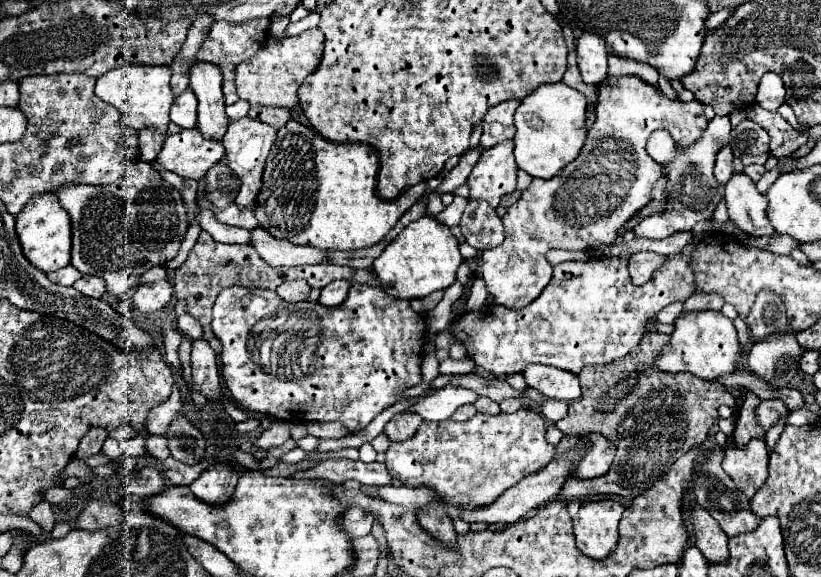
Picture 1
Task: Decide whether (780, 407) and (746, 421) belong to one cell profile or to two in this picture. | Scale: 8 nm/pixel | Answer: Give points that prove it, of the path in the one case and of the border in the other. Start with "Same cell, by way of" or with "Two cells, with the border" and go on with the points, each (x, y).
Two cells, with the border (762, 400), (761, 404), (757, 407), (756, 414), (759, 423), (767, 430)

